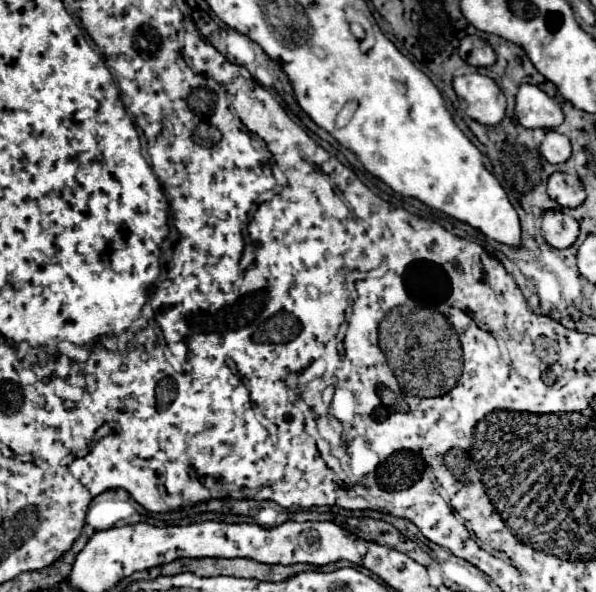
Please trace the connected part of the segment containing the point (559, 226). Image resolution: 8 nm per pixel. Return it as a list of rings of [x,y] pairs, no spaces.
[[[548,210],[542,220],[542,236],[554,248],[570,248],[580,232],[578,220],[560,210]]]

